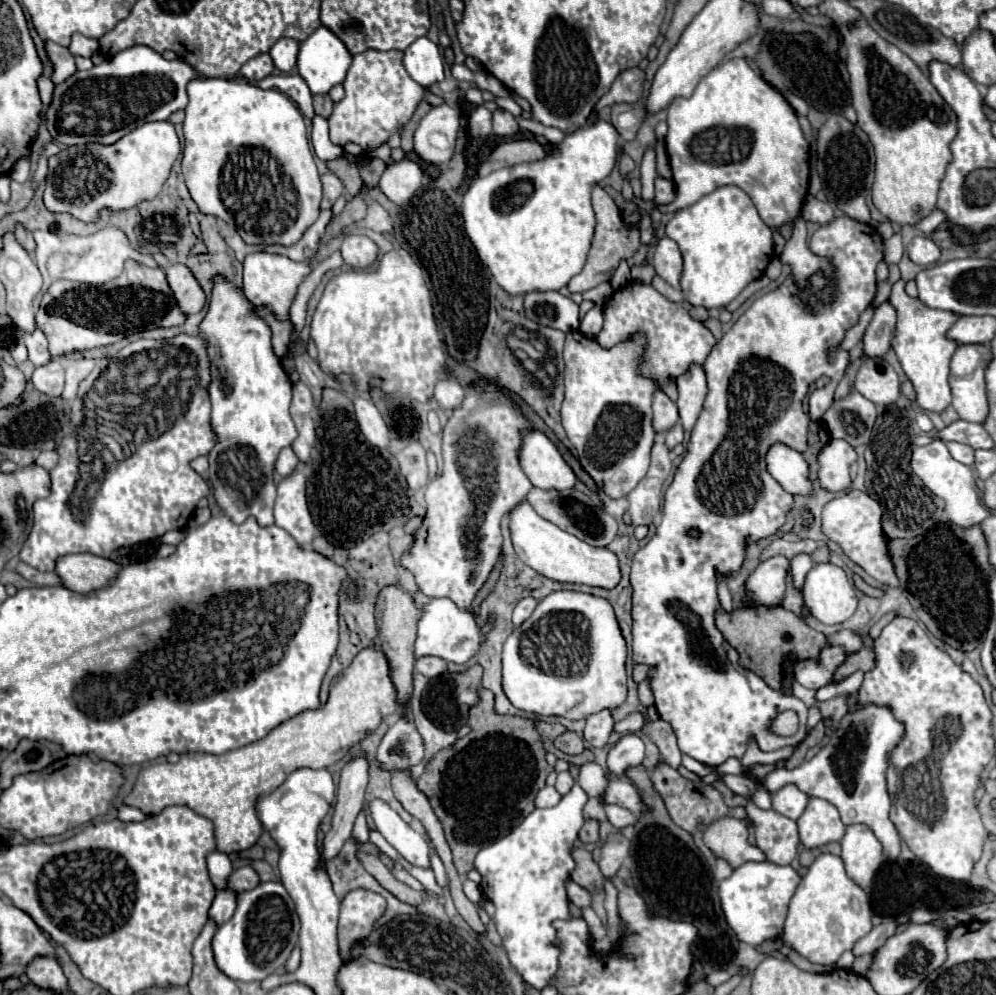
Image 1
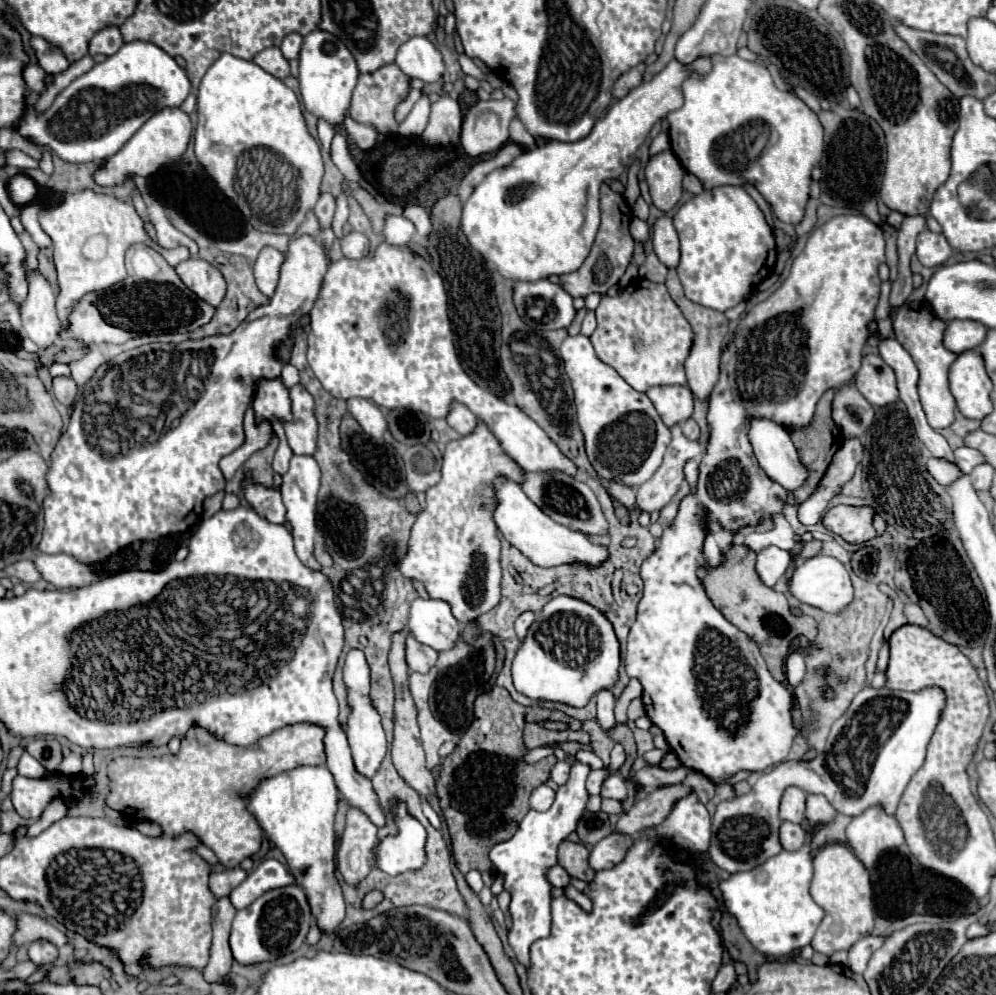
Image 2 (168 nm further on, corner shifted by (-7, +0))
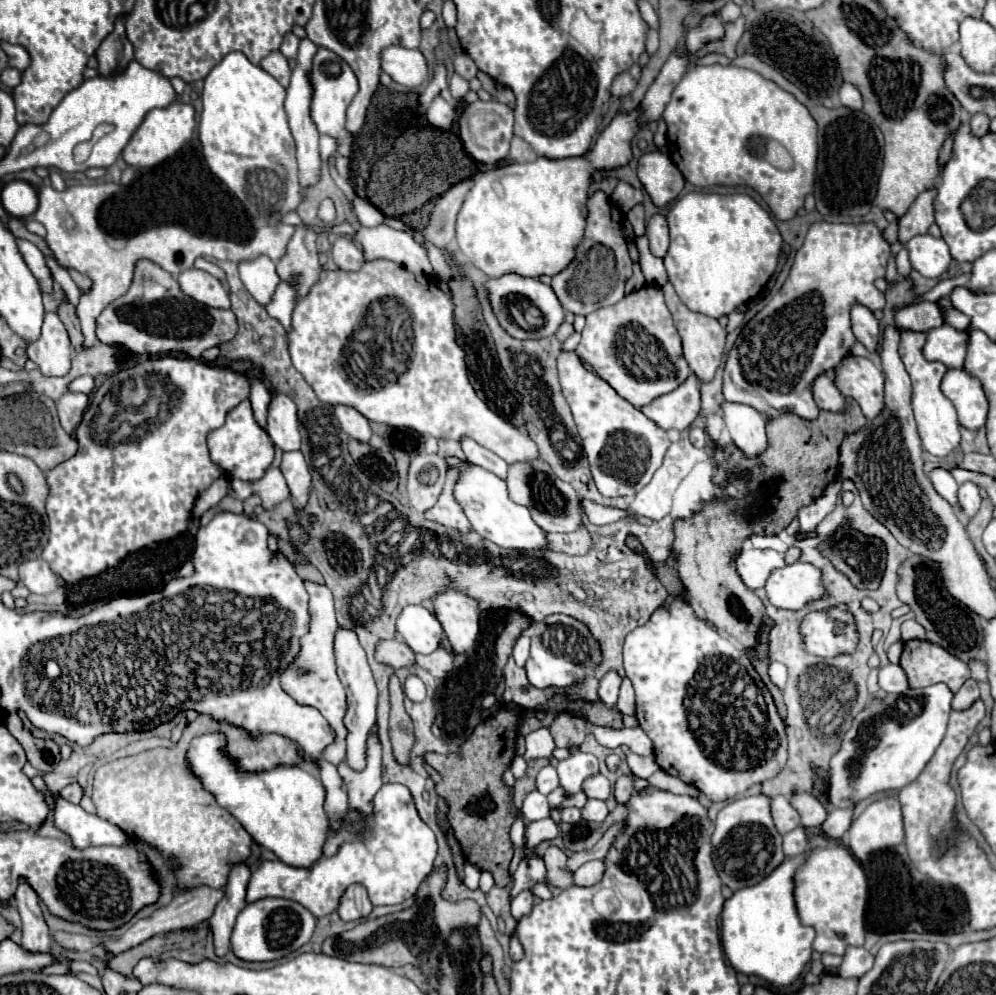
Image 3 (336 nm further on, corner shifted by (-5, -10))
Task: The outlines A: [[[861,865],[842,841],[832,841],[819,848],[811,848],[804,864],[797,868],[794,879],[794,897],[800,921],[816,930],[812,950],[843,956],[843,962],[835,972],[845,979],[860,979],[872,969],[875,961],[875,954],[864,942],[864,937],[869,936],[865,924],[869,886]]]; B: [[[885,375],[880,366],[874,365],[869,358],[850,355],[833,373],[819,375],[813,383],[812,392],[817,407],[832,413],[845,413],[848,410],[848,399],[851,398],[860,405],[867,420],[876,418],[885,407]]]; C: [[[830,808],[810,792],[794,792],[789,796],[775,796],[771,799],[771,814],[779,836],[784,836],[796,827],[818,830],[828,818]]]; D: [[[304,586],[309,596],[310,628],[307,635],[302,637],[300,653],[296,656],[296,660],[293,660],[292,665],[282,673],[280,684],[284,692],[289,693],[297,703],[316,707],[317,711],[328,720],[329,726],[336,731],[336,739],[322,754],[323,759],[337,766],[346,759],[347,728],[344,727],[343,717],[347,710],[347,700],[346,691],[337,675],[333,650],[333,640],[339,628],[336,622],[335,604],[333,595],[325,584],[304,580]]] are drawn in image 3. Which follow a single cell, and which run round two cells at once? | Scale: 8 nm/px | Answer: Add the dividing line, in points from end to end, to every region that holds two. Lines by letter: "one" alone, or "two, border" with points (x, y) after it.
A: two, border (865, 946), (850, 945), (843, 952), (843, 955)
B: two, border (833, 372), (835, 386), (848, 398)
C: two, border (790, 797), (789, 802), (798, 813), (801, 825)
D: one

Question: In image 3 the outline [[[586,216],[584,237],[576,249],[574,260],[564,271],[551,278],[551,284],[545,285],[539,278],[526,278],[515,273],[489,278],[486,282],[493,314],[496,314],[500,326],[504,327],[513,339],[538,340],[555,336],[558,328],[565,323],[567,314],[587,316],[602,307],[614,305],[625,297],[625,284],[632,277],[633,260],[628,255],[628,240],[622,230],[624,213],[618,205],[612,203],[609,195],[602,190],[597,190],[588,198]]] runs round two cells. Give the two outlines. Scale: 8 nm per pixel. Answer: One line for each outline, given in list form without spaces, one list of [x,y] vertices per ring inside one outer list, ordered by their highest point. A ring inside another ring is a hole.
[[[602,190],[588,198],[587,225],[576,256],[568,267],[551,278],[551,287],[566,314],[587,316],[625,297],[625,284],[632,277],[633,260],[628,255],[628,240],[622,230],[624,213]]]
[[[515,273],[498,278],[489,278],[485,284],[489,303],[500,326],[518,340],[538,340],[555,336],[558,328],[565,323],[566,312],[561,307],[551,284],[545,285],[539,278],[526,278]]]

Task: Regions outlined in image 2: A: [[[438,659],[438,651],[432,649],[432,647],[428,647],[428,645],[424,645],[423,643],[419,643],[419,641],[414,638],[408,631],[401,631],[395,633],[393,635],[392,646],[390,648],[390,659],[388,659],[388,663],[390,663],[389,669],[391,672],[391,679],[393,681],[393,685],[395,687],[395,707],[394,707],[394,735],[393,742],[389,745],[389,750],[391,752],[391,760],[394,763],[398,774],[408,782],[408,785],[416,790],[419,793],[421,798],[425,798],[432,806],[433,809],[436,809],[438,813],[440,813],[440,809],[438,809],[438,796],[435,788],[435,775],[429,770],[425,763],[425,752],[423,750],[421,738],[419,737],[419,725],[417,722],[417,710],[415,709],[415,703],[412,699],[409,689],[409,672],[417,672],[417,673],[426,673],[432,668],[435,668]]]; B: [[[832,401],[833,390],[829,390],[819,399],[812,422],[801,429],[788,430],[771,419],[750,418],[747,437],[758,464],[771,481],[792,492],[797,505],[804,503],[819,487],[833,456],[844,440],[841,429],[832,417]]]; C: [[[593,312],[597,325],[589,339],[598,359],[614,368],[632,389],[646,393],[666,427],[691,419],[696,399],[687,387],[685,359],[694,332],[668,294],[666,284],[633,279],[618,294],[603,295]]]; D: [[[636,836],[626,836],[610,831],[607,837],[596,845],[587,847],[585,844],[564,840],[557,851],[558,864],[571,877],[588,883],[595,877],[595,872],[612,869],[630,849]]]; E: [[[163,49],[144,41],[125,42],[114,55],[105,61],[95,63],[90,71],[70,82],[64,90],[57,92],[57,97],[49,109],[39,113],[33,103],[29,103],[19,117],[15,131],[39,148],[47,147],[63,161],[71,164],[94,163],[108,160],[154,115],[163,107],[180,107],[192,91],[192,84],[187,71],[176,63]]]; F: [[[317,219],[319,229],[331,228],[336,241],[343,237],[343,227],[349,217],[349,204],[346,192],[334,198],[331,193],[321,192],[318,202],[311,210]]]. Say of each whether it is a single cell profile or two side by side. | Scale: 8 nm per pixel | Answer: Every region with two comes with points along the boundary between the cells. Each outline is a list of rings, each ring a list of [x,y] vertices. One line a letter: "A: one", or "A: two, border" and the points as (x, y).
A: two, border (408, 633), (404, 642), (404, 656), (409, 671)
B: two, border (789, 430), (789, 437), (806, 469), (806, 478), (791, 491)
C: two, border (686, 386), (683, 384), (657, 385), (646, 393)
D: two, border (589, 847), (587, 862), (594, 872)
E: one
F: two, border (336, 198), (334, 213), (331, 227)

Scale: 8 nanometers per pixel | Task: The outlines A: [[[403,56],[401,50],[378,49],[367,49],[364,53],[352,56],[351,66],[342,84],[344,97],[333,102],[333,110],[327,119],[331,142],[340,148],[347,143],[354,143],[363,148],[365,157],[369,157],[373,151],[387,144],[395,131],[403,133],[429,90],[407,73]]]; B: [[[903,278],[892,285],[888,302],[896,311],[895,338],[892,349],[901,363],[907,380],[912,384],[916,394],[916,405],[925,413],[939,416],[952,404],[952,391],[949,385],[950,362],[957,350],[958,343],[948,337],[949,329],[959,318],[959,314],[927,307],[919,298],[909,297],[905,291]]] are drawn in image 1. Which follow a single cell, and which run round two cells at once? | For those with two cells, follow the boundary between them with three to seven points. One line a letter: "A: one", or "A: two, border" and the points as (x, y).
A: one
B: one

